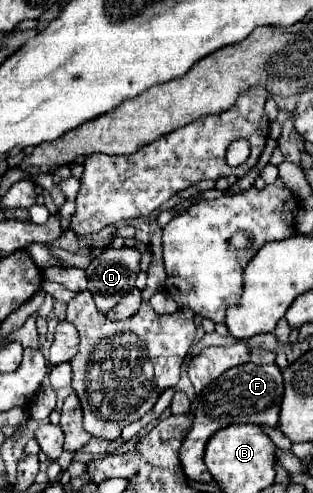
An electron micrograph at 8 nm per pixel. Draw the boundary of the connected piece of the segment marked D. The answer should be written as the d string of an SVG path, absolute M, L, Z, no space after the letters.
M104 249L86 269L88 291L100 311L112 309L130 289L134 289L140 271L140 249Z

